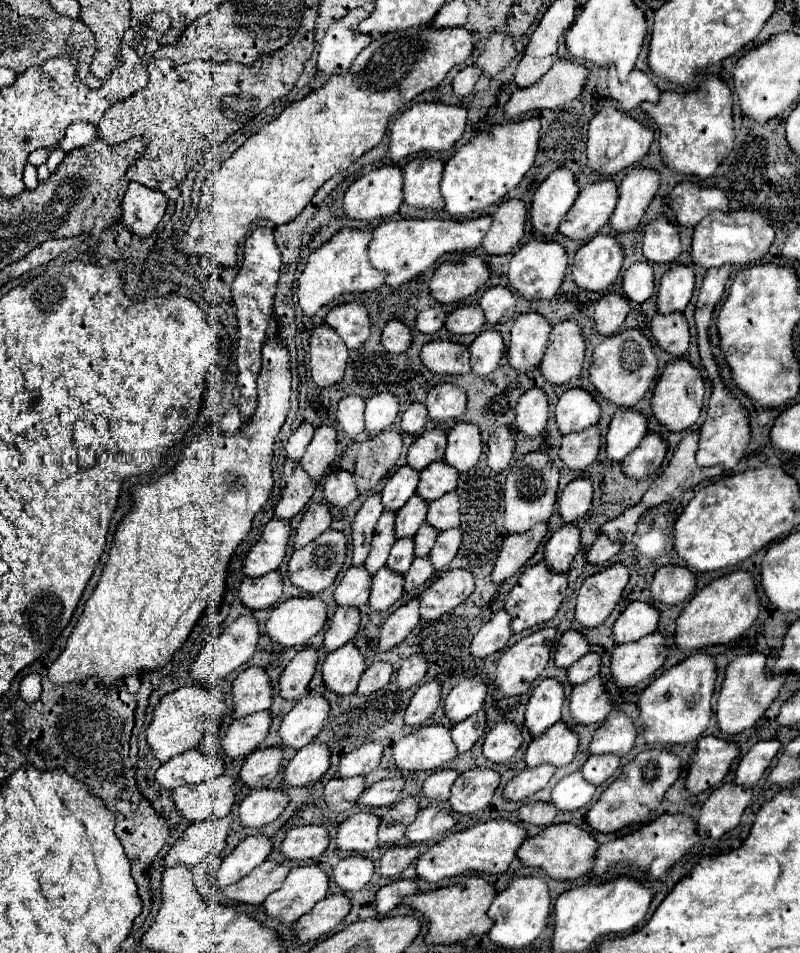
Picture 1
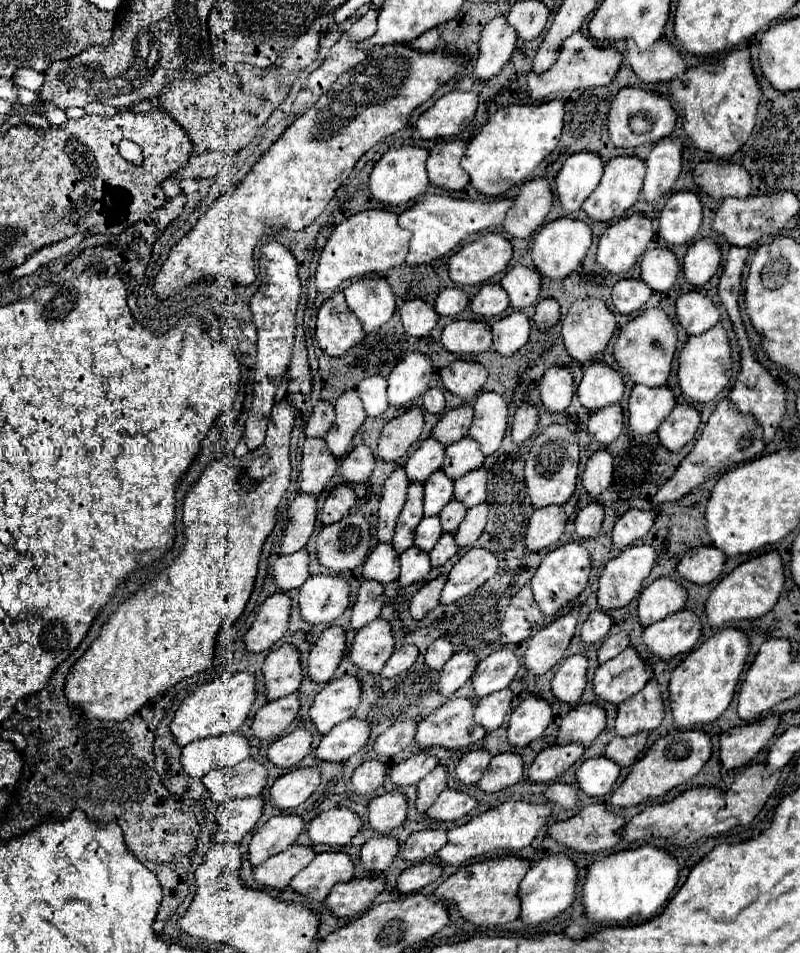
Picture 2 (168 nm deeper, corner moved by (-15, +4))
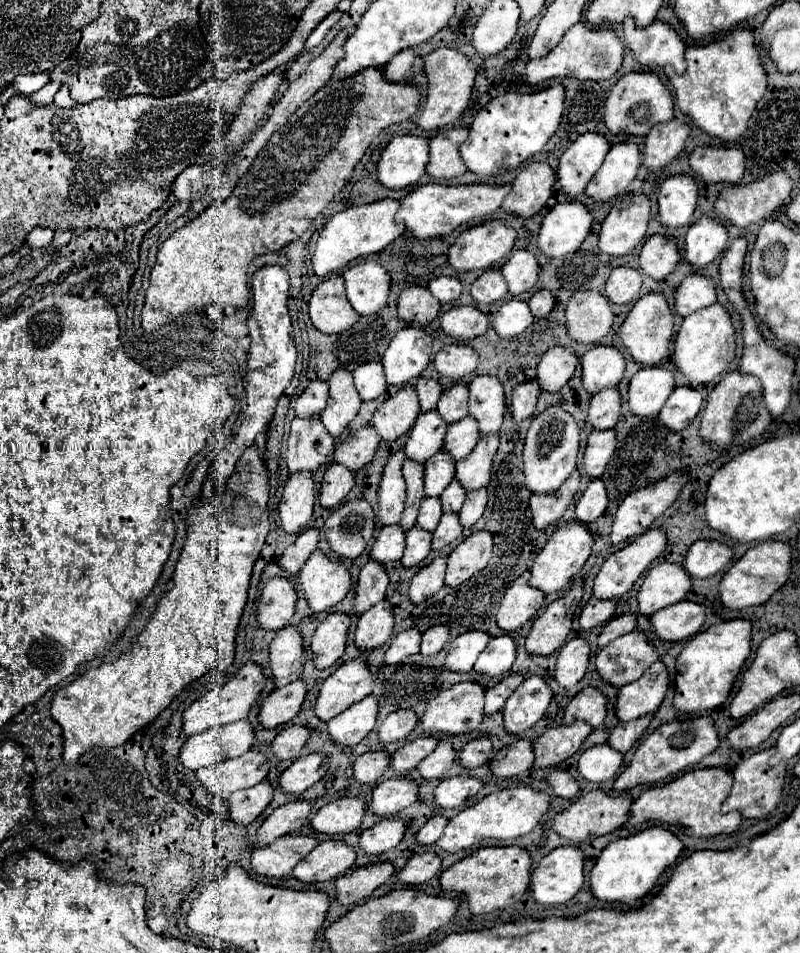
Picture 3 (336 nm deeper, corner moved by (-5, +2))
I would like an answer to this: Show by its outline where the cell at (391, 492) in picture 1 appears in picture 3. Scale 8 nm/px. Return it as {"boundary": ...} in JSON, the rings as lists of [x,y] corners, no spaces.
{"boundary":[[[436,410],[422,412],[414,428],[410,430],[408,442],[404,446],[406,458],[418,464],[424,464],[426,460],[430,460],[436,452],[442,450],[446,428],[448,428],[446,422],[436,414]]]}

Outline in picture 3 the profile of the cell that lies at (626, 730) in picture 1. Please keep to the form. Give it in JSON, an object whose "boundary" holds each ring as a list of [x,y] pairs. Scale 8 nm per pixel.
{"boundary":[[[654,662],[638,680],[624,686],[616,698],[616,718],[618,722],[630,722],[646,714],[654,714],[666,696],[670,686],[666,666]]]}

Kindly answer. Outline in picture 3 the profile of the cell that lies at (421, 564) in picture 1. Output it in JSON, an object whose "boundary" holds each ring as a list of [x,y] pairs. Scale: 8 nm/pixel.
{"boundary":[[[444,514],[440,518],[438,528],[432,534],[432,552],[438,552],[458,540],[462,536],[462,526],[458,522],[458,514]]]}

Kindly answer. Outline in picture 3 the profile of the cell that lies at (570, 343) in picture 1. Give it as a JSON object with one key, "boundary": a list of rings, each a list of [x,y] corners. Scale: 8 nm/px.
{"boundary":[[[596,290],[576,292],[566,306],[566,330],[574,342],[602,344],[612,328],[612,304]]]}

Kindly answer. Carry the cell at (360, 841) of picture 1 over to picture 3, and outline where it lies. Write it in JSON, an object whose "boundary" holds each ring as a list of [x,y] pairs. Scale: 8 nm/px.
{"boundary":[[[390,778],[372,790],[372,812],[380,818],[392,818],[416,800],[418,784],[408,778]]]}

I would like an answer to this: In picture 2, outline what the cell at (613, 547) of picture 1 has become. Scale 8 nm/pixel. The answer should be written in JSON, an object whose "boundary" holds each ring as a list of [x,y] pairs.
{"boundary":[[[630,508],[614,526],[612,530],[612,538],[614,538],[614,546],[624,550],[628,546],[632,546],[638,538],[644,538],[650,528],[654,526],[654,520],[658,516],[658,508]]]}

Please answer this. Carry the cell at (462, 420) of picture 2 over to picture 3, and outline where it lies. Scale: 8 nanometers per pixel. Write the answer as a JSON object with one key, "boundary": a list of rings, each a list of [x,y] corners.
{"boundary":[[[462,384],[446,390],[438,400],[438,414],[446,424],[460,422],[468,416],[468,388]]]}

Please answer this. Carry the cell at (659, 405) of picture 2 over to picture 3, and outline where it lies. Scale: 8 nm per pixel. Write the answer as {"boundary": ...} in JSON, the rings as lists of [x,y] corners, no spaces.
{"boundary":[[[642,368],[628,384],[628,410],[640,418],[654,418],[674,390],[674,376],[666,368]]]}

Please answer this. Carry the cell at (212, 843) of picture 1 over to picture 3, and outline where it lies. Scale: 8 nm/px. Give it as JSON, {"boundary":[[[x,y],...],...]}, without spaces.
{"boundary":[[[260,782],[254,788],[238,790],[228,798],[228,818],[236,826],[248,826],[264,812],[270,800],[272,786],[266,782]]]}

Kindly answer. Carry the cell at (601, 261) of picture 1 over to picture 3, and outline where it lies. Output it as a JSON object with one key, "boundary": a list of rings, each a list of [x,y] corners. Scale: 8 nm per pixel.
{"boundary":[[[644,194],[620,196],[598,232],[598,248],[608,256],[632,252],[646,236],[650,220],[650,200]]]}

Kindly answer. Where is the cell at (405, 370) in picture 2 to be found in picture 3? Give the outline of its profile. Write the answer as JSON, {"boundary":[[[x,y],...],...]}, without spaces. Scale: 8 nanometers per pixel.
{"boundary":[[[408,326],[400,330],[382,356],[386,384],[404,388],[418,378],[430,362],[432,338],[422,328]]]}

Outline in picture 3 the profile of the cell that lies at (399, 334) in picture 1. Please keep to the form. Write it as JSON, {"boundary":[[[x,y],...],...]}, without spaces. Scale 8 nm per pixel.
{"boundary":[[[410,286],[402,290],[396,308],[398,316],[406,324],[414,322],[414,326],[426,326],[440,314],[440,302],[424,286]]]}

